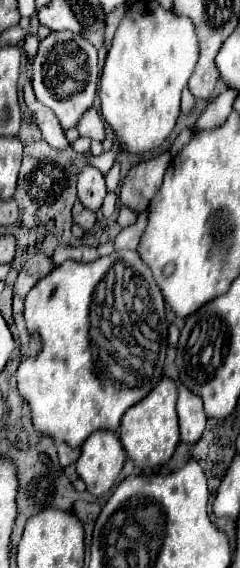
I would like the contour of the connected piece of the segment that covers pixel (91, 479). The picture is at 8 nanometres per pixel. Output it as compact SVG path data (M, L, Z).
M98 430L82 444L82 454L76 462L78 476L84 480L90 494L102 496L114 486L124 460L126 452L118 434L110 430Z

